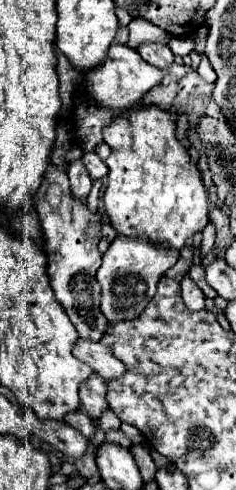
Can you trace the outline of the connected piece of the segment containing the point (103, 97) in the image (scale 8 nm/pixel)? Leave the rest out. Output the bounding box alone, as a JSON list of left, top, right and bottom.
[85,41,163,111]

